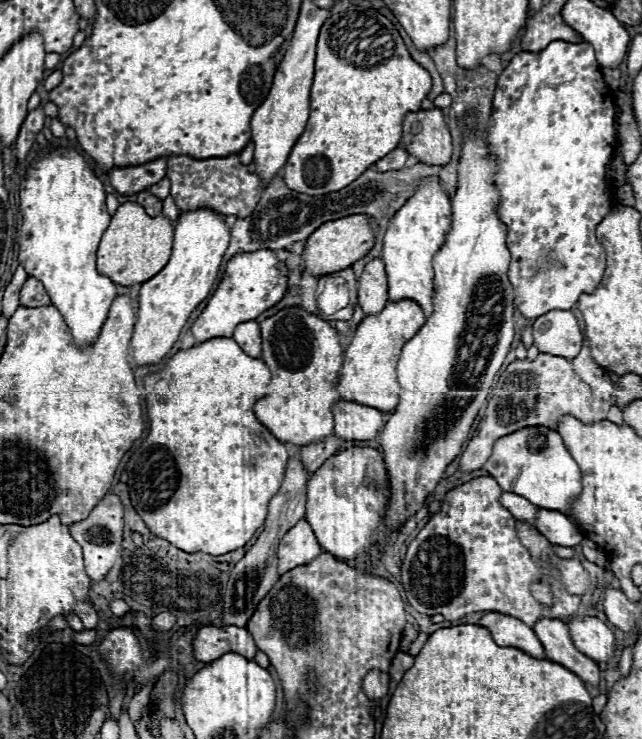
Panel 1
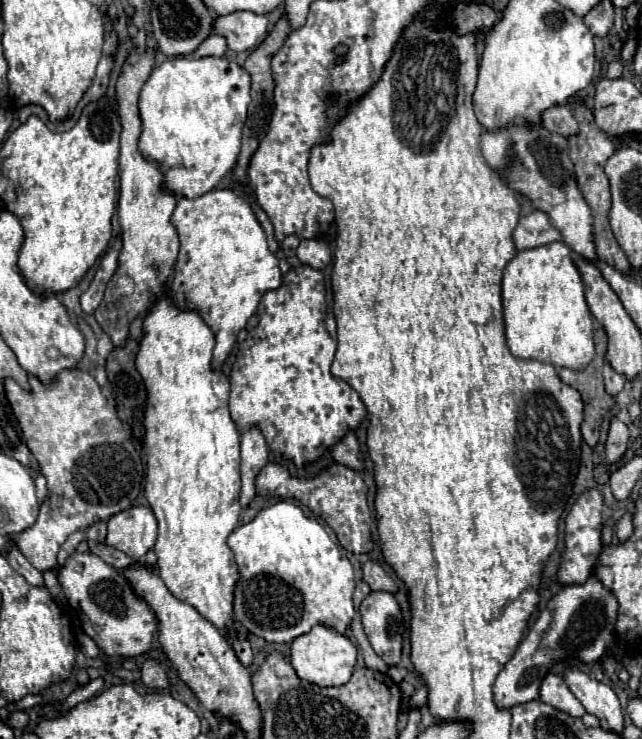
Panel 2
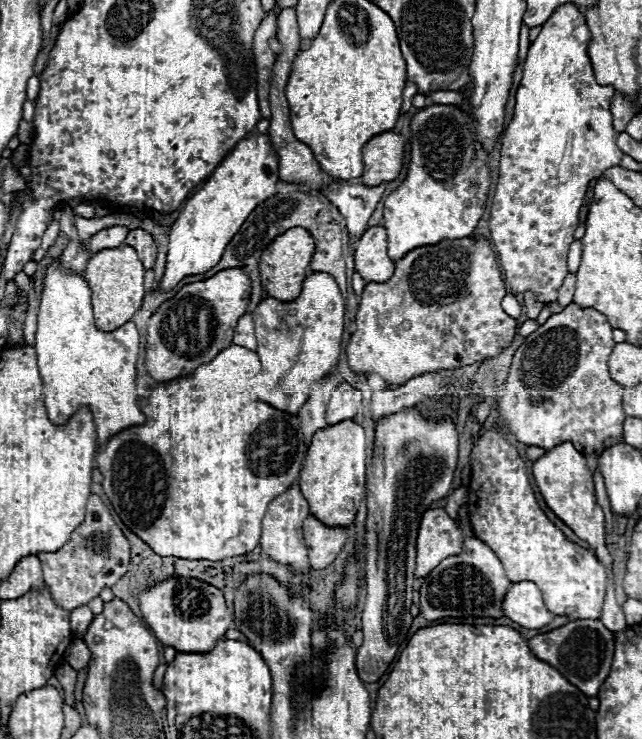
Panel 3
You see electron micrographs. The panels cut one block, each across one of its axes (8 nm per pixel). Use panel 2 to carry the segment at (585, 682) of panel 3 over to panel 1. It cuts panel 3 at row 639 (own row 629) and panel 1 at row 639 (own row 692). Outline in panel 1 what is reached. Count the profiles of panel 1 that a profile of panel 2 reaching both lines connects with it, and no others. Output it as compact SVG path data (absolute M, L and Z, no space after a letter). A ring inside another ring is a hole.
M488 612L478 620L480 626L488 628L494 636L494 642L500 646L514 646L524 650L526 654L544 660L544 648L540 644L540 640L536 638L534 630L530 626L526 626L522 620L518 618L510 618L498 612Z

